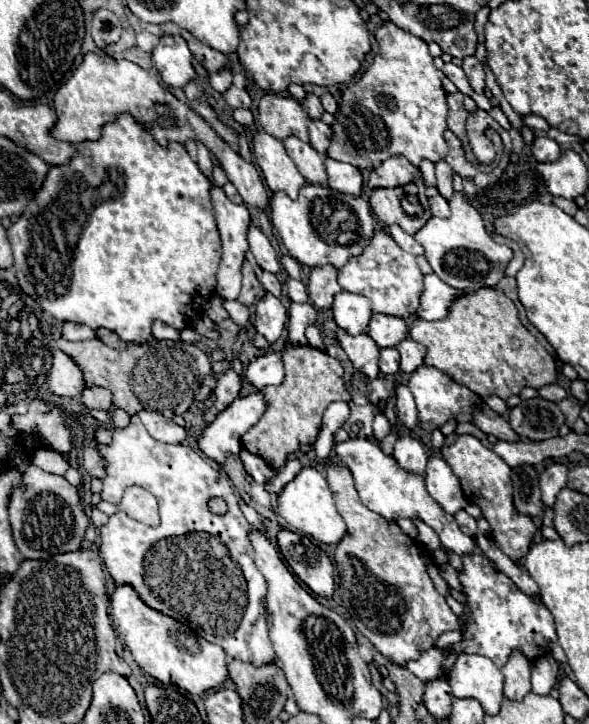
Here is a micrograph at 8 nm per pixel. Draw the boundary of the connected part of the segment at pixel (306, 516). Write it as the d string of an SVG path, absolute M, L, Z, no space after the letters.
M313 466L301 468L301 472L283 488L283 492L279 494L279 500L277 500L277 512L287 520L287 524L291 528L313 536L317 542L335 546L345 536L345 522L339 516L339 512L335 510L335 502L333 502L331 490L327 486L327 480Z

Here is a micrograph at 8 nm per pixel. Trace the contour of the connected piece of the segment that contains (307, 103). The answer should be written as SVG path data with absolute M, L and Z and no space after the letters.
M307 94L307 98L301 102L305 112L309 114L309 118L321 118L323 116L323 106L321 106L321 100L315 96L315 94Z

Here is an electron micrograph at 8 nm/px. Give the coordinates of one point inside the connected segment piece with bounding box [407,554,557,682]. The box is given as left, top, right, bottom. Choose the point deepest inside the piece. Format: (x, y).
(499, 619)

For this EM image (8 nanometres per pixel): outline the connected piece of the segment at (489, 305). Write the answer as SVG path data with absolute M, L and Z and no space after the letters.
M479 288L457 296L443 320L413 320L409 336L427 348L425 366L439 368L481 398L499 396L507 400L525 386L541 388L557 384L557 366L553 356L521 324L519 310L509 296L495 288Z

